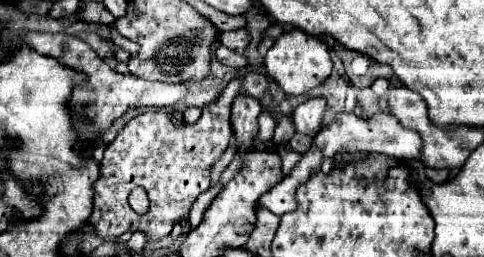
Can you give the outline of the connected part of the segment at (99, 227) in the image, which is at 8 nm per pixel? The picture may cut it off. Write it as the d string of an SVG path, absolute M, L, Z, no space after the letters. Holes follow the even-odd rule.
M249 71L247 75L243 75L241 79L233 79L229 81L229 85L223 91L223 97L215 103L209 103L203 107L203 115L195 125L187 125L187 123L171 123L171 111L169 109L161 109L161 111L147 111L141 113L137 117L133 117L115 137L113 143L107 145L103 161L101 161L101 177L95 183L95 199L93 199L93 213L89 217L89 223L93 225L93 231L101 237L117 237L125 231L143 231L151 241L159 241L165 235L171 233L173 223L177 223L181 217L189 215L191 205L195 203L195 199L199 197L199 193L203 193L209 187L209 167L213 165L215 159L219 159L219 155L225 151L229 137L231 137L231 101L237 93L249 93L253 97L263 97L269 91L269 79L263 73L257 71ZM135 187L143 187L147 191L149 197L149 211L145 215L139 215L131 209L127 197Z

